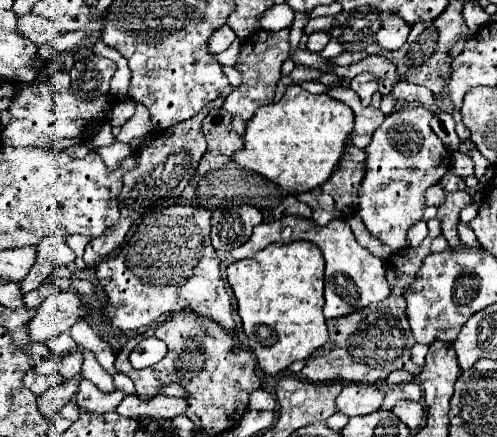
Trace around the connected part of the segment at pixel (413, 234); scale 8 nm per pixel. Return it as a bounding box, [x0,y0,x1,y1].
[408,221,428,247]

